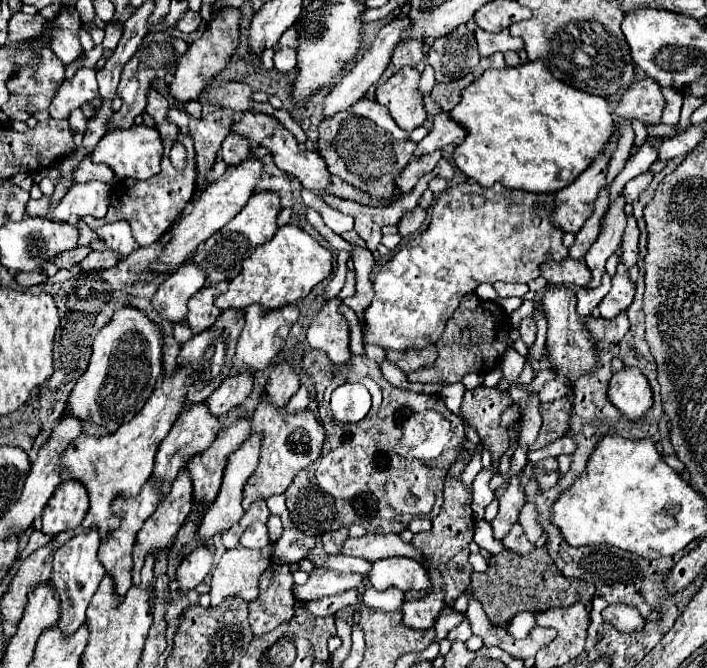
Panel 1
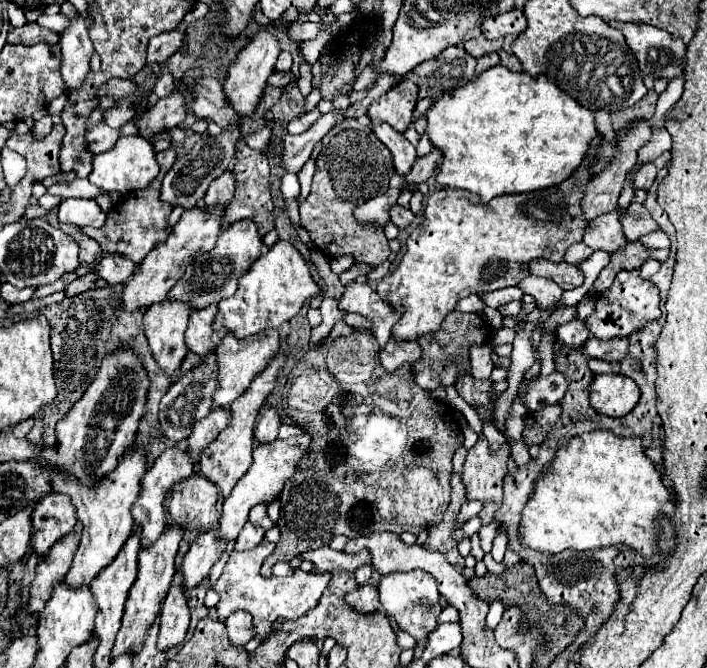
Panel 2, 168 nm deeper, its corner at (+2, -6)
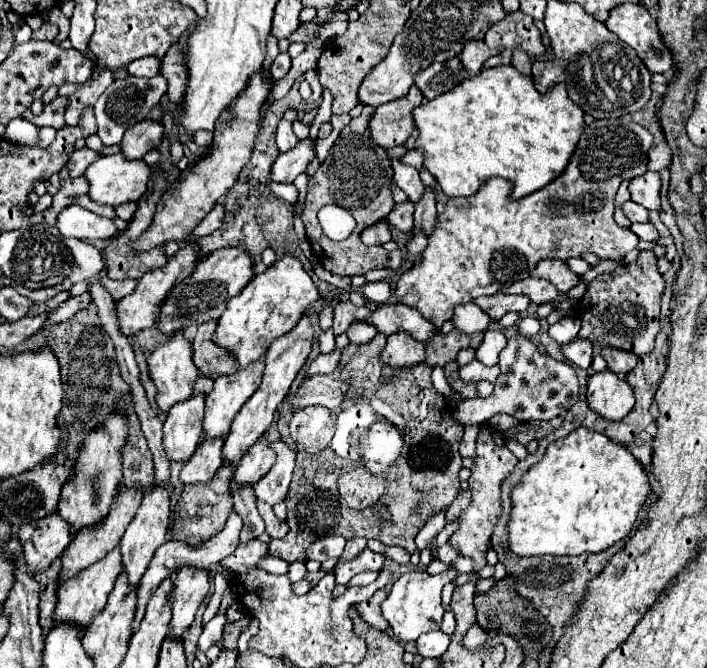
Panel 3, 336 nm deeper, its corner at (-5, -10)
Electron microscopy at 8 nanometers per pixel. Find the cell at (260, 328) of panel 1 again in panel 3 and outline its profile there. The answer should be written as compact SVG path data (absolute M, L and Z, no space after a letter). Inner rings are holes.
M263 359L251 363L251 367L237 369L235 375L219 375L205 403L203 439L227 437L229 427L243 403L255 393L263 375Z

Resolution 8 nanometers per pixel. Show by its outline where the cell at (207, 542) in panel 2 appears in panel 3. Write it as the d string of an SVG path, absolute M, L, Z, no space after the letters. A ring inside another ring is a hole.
M181 567L175 577L173 591L173 617L171 617L171 637L181 637L183 631L193 623L199 605L209 593L209 571L199 571L197 567Z

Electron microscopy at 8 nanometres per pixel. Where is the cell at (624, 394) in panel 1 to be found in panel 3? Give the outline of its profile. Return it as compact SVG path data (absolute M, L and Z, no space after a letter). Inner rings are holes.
M609 369L601 373L591 373L587 381L587 401L589 407L609 421L623 419L635 405L633 387L619 379Z

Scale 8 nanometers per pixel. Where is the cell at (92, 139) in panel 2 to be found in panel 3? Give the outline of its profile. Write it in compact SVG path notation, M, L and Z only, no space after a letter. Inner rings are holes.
M83 147L83 149L73 151L71 159L67 161L69 175L71 175L71 177L83 175L83 173L87 171L87 167L89 167L91 163L95 163L95 159L99 159L99 157L101 157L99 151L93 151L93 149L89 149L89 147Z

